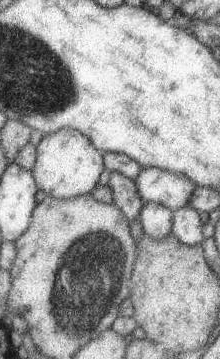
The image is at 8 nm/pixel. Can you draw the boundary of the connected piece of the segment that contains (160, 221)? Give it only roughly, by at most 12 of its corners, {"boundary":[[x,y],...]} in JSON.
{"boundary":[[143,203],[139,222],[144,234],[171,234],[173,212],[162,204]]}

